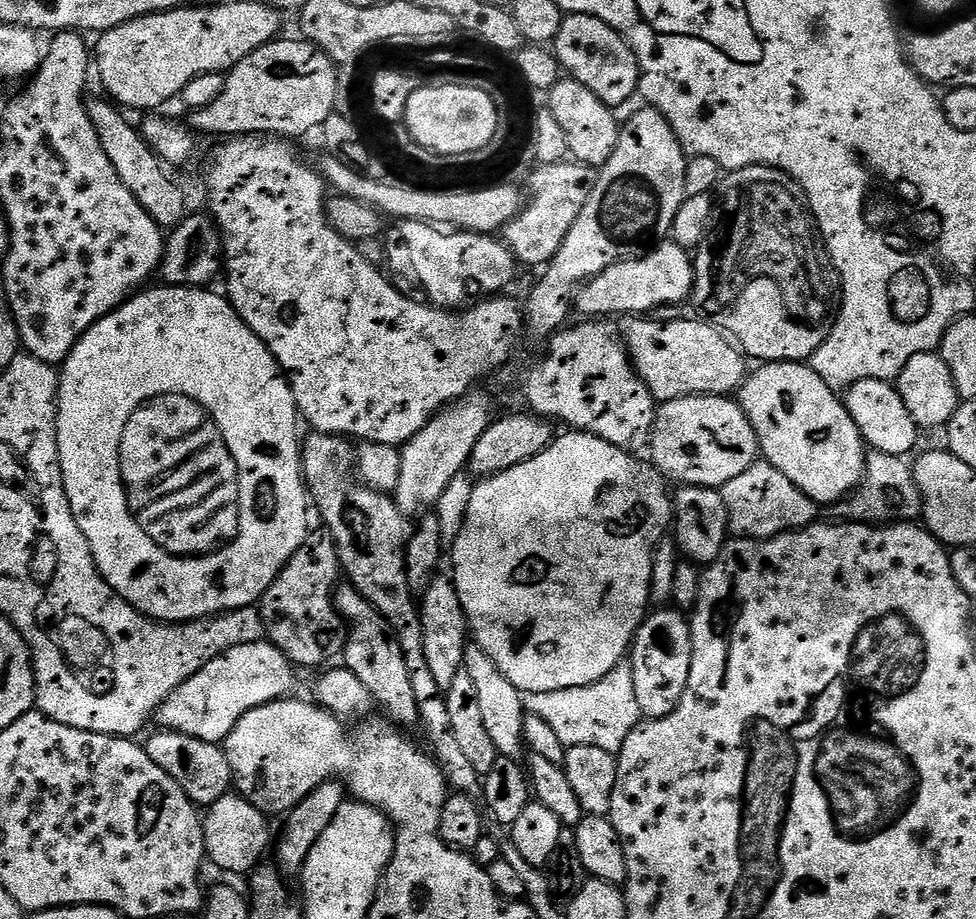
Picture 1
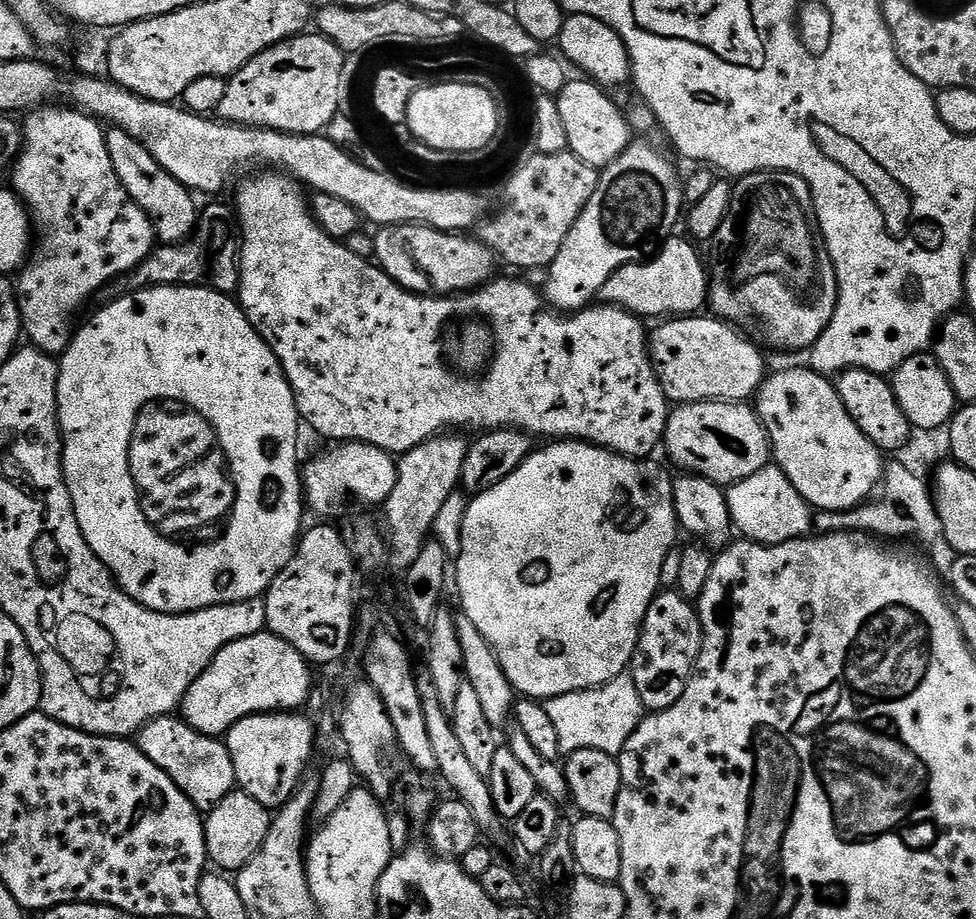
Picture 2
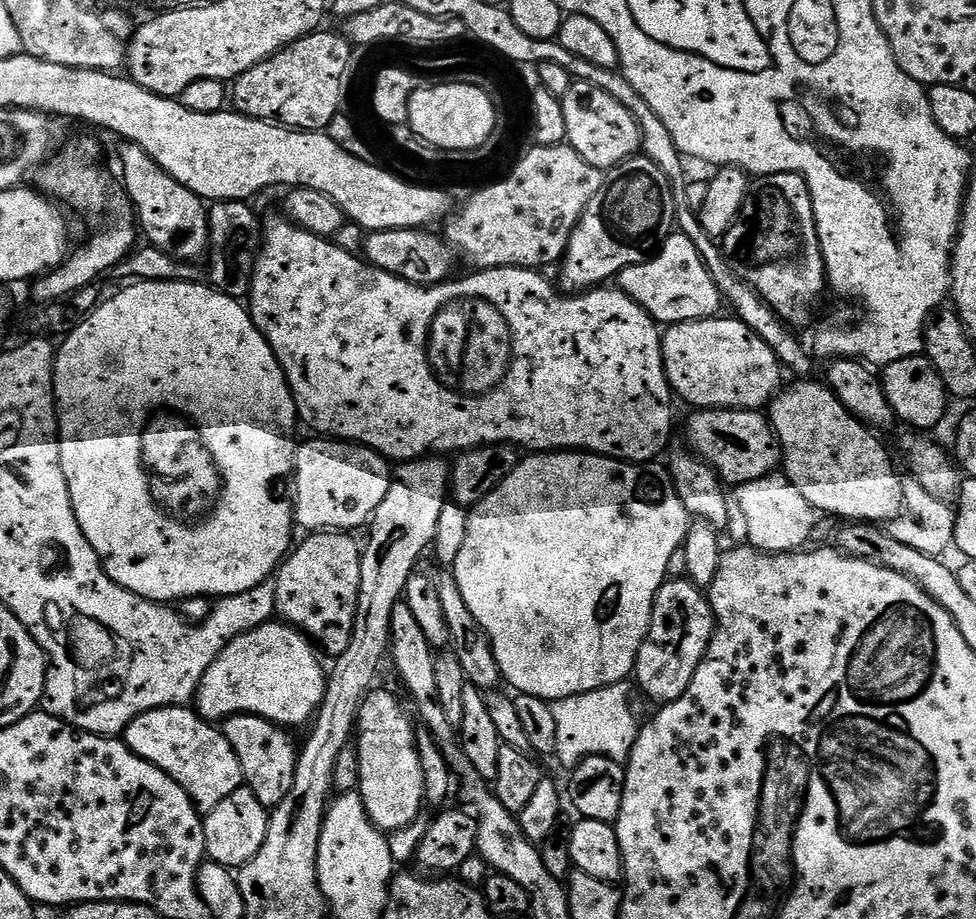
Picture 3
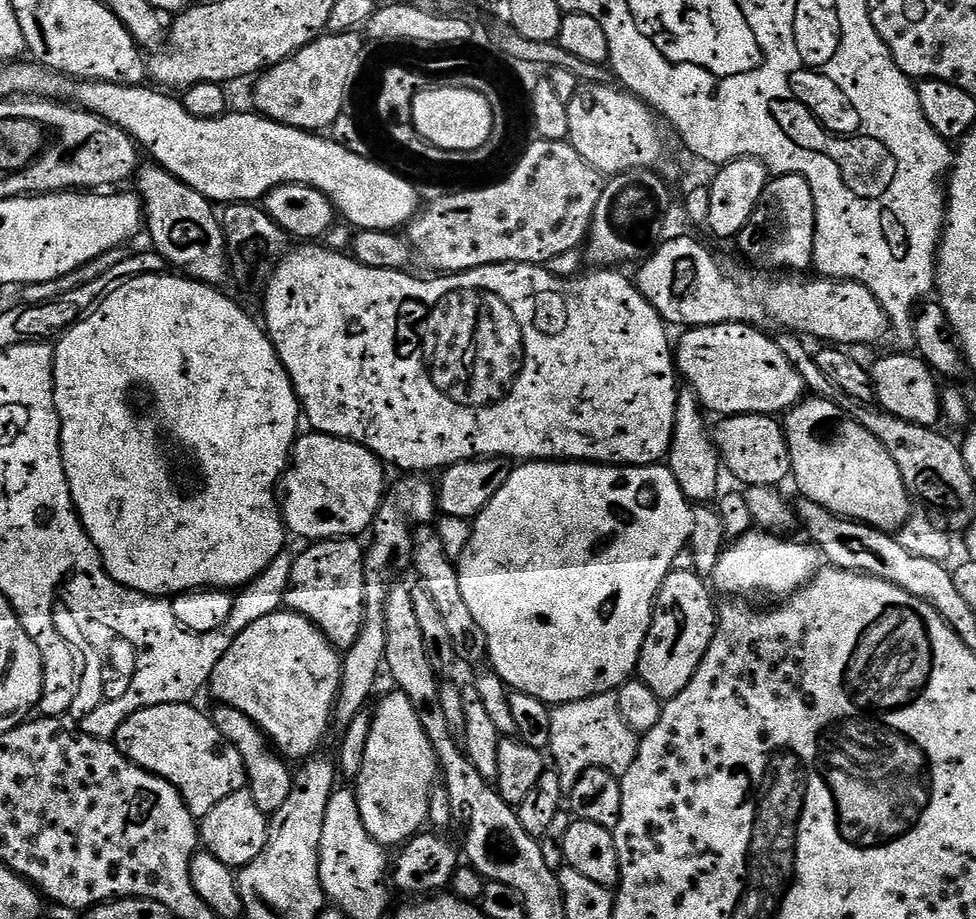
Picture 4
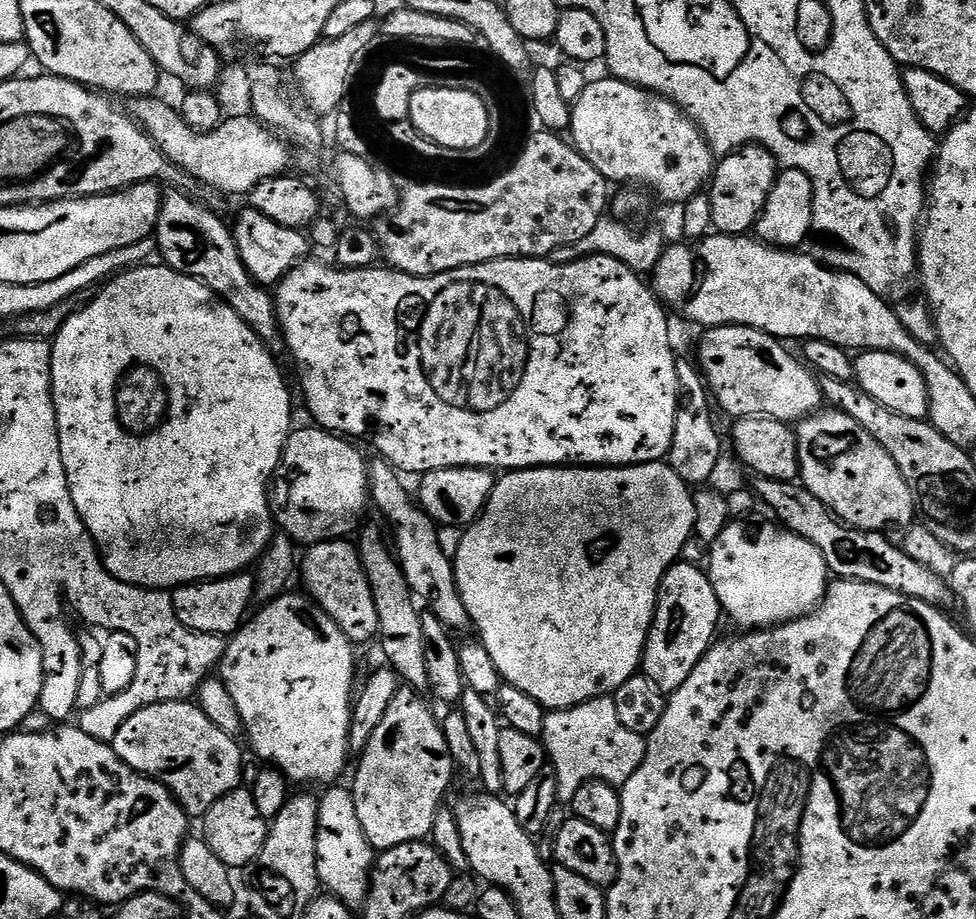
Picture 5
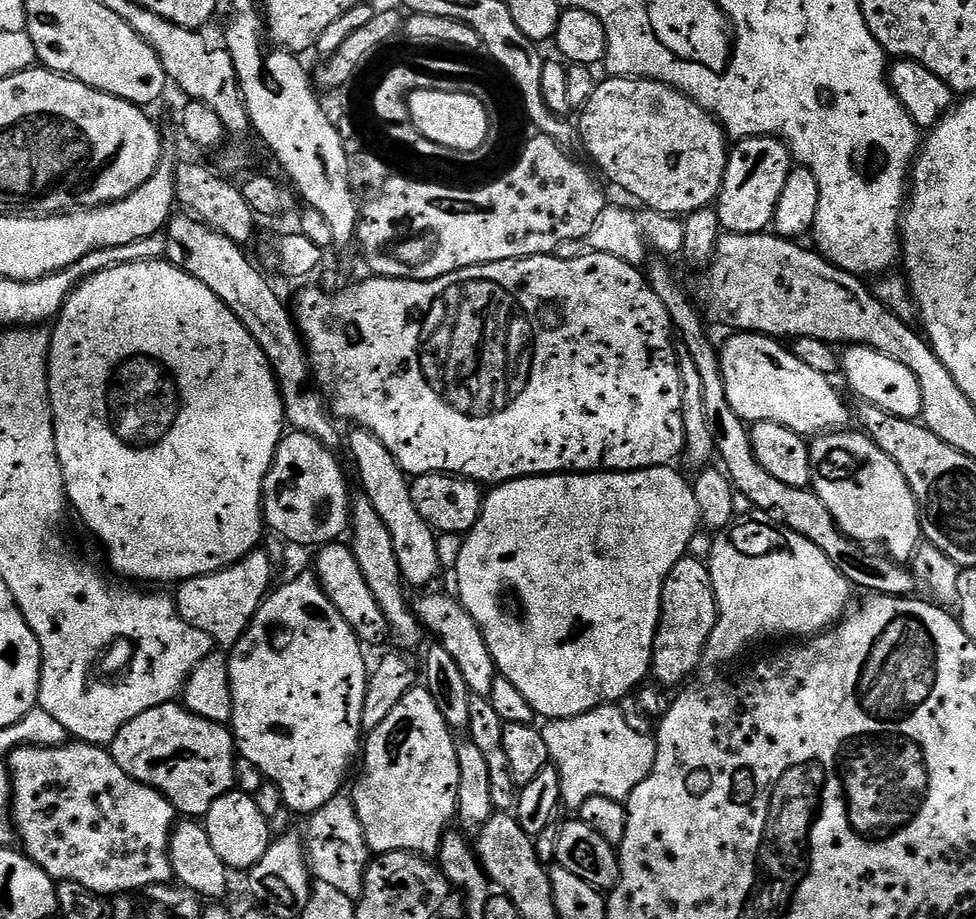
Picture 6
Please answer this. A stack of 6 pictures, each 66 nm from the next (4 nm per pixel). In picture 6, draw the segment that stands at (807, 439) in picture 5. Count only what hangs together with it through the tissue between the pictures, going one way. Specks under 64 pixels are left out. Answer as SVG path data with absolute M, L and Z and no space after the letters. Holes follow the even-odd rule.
M829 430L813 439L811 441L808 453L810 454L810 462L812 463L812 483L811 487L818 494L818 498L822 498L822 502L826 502L826 510L830 510L830 514L836 519L836 525L844 531L844 533L856 540L860 544L869 546L882 546L883 551L888 555L893 556L896 560L901 562L911 561L913 556L918 552L922 543L922 529L920 526L920 508L916 504L914 494L910 490L910 486L906 482L906 478L902 474L902 470L898 470L898 466L894 462L894 458L890 458L880 449L868 435L863 431L855 430Z

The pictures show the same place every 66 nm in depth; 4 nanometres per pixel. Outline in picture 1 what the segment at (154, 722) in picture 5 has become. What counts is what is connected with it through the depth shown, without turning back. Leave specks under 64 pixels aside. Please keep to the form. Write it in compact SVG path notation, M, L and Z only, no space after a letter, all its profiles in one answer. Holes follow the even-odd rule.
M156 730L156 733L149 738L148 744L146 743L146 751L148 757L159 768L166 770L166 774L170 774L170 778L179 782L182 791L197 806L207 806L218 802L218 798L229 795L230 789L233 787L230 762L220 744L202 742L198 738L181 732Z

